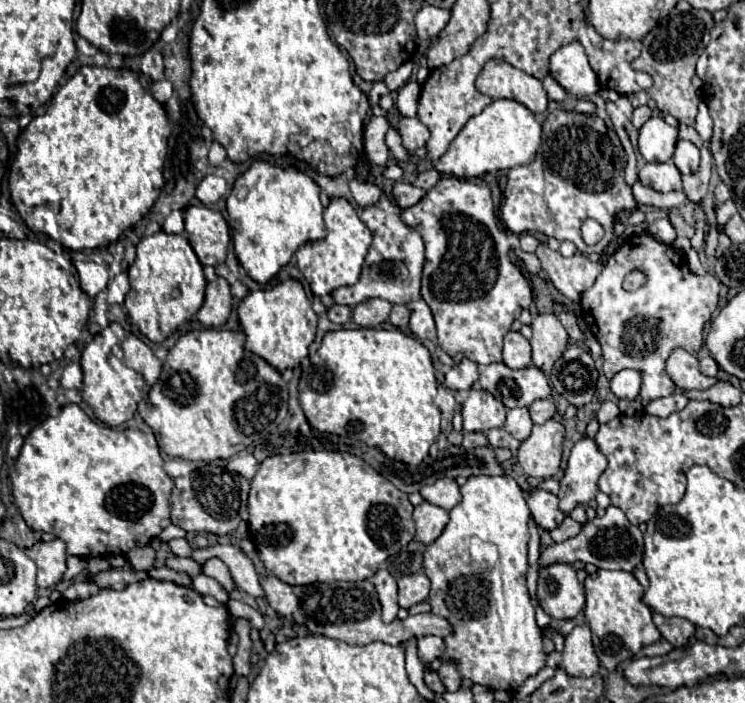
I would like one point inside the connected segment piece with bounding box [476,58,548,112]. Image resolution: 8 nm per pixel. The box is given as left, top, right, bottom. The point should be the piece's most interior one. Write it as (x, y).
(498, 79)

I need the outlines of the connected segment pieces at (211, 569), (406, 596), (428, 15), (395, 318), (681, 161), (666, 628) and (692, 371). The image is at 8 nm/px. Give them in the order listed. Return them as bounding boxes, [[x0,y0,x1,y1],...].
[[202,558,234,592],[398,572,430,608],[416,6,450,54],[390,306,410,332],[672,140,700,174],[654,612,694,648],[666,348,718,390]]

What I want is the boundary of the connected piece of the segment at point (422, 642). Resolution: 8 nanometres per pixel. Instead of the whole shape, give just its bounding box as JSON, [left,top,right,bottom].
[418,636,446,664]

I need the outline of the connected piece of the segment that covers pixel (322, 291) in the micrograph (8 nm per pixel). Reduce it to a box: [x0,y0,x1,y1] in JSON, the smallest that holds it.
[296,198,372,296]

